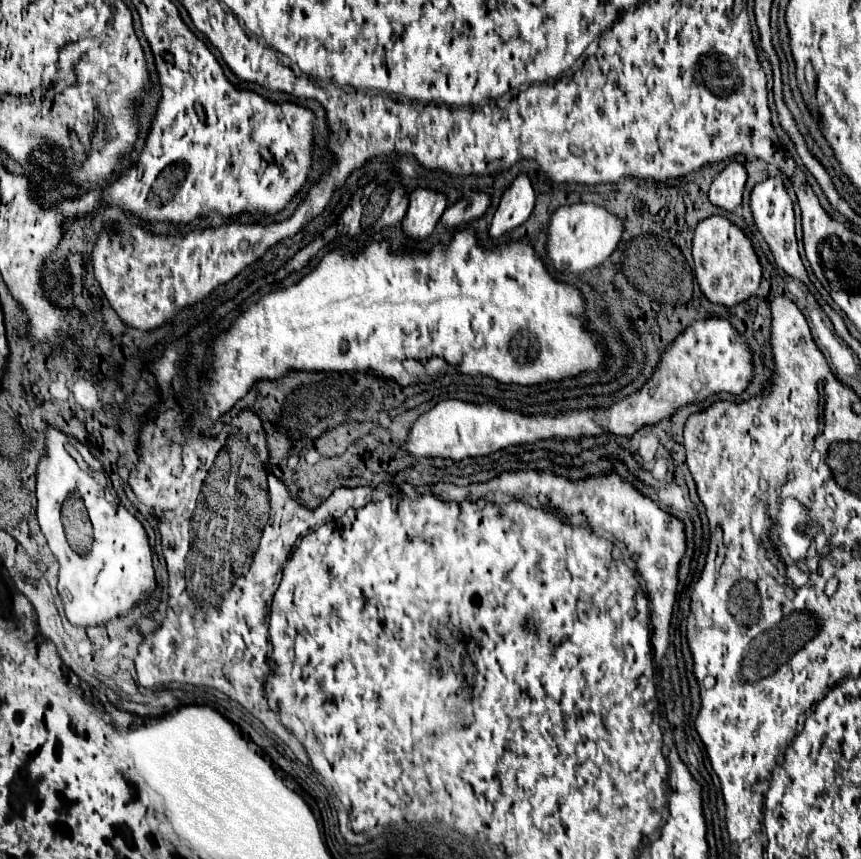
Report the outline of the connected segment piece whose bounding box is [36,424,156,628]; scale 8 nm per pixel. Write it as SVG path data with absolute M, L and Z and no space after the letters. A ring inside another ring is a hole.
M48 424L44 430L44 456L36 466L36 518L52 554L58 558L58 592L66 616L74 626L88 628L118 620L120 614L132 610L138 600L148 598L156 590L152 550L142 524L116 498L108 474L94 458L88 444ZM68 492L80 494L94 528L94 540L84 554L70 548L60 524L60 506Z

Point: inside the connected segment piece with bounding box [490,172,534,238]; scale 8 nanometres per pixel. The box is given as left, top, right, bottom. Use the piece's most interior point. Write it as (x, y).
(516, 205)

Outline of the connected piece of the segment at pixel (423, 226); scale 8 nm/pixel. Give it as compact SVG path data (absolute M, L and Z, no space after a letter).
M414 188L410 192L410 206L402 220L402 230L406 240L422 242L426 240L440 216L446 210L446 196L442 192L430 188Z

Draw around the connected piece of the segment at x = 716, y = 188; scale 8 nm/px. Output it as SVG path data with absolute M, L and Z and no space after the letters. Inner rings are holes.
M732 160L714 180L710 186L710 202L726 212L732 212L738 204L742 204L744 184L748 172L744 164Z

